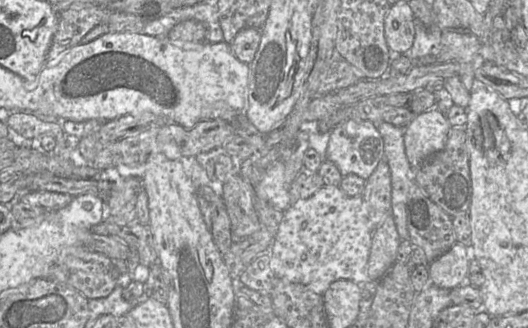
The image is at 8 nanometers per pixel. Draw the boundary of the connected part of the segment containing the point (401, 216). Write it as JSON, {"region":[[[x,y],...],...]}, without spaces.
{"region":[[[386,122],[376,123],[384,140],[384,159],[391,171],[393,216],[400,239],[410,240],[407,225],[407,203],[411,186],[415,182],[414,169],[405,151],[404,128]]]}

